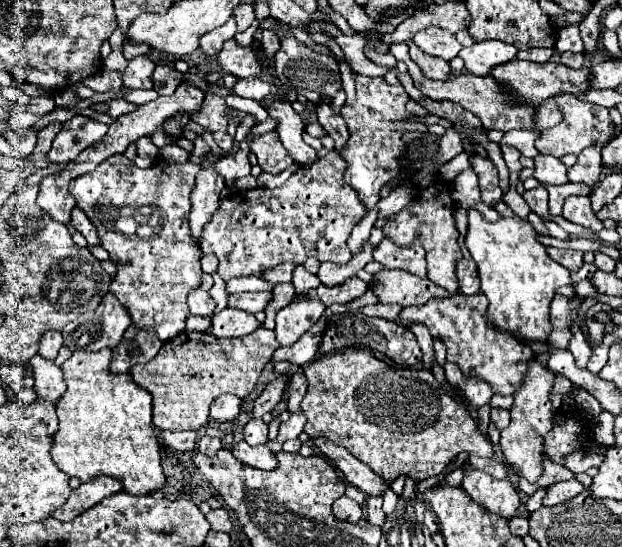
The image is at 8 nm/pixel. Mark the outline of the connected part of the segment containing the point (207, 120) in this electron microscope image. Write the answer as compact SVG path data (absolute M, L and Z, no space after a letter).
M206 95L206 101L204 101L204 107L202 111L194 113L192 115L192 121L200 123L204 129L216 133L216 131L228 131L228 119L224 115L224 109L226 103L222 97L218 95Z

